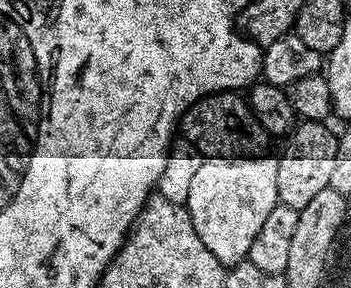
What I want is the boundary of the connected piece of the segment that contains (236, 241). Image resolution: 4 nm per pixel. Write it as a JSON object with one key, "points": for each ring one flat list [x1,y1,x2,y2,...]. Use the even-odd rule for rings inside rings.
{"points":[[208,156,201,161,198,172,190,184,190,196,187,200,188,215,198,232,198,240,214,252,214,256,223,266,239,266,247,259,250,244,254,244,258,231,266,221,266,216,274,212,280,197,278,196,278,164,276,158,265,156,237,156,231,160]]}

